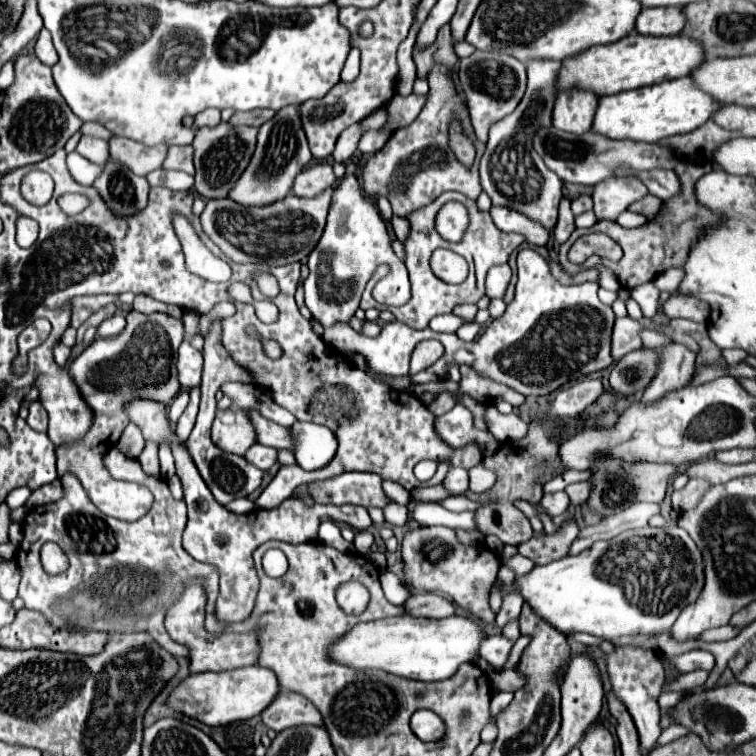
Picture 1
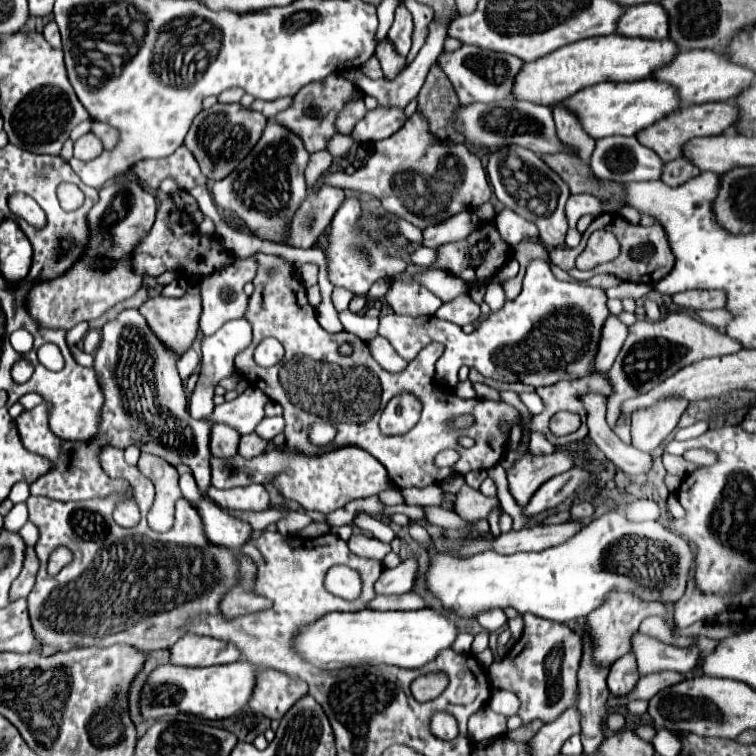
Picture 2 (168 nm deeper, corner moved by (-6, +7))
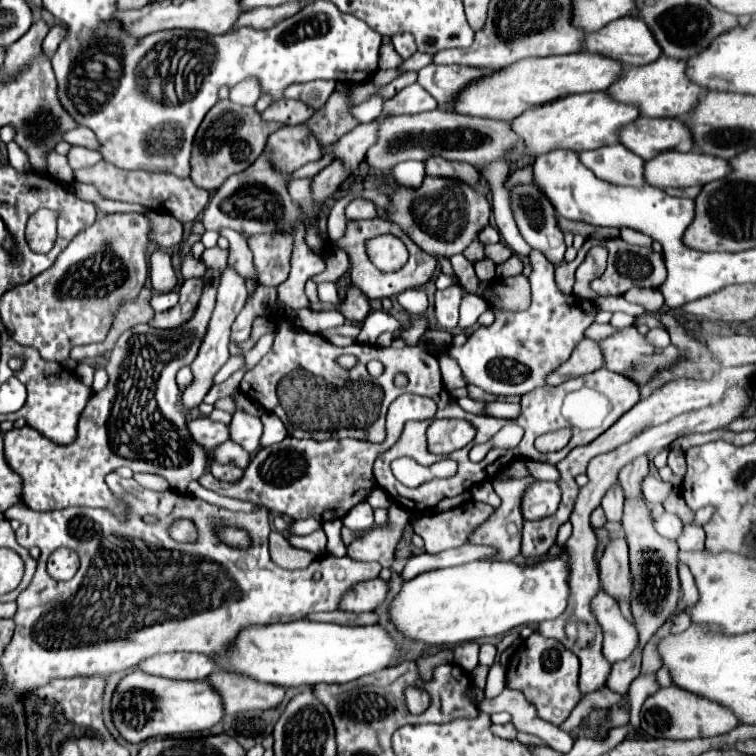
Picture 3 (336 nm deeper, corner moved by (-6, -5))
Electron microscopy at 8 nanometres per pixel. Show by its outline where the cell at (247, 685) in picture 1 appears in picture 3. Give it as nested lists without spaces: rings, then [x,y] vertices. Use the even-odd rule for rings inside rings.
[[[133,670],[127,674],[113,696],[113,722],[127,742],[143,742],[153,736],[171,736],[181,732],[201,732],[219,724],[225,716],[219,692],[207,680],[183,682]]]

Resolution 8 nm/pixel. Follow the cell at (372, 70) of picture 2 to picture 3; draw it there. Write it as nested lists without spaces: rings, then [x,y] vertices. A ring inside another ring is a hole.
[[[417,51],[411,58],[405,60],[399,67],[402,72],[418,71],[432,63],[433,55]]]

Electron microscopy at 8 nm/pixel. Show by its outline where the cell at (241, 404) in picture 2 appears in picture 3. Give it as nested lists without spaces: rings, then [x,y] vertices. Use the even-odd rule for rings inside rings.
[[[199,416],[187,424],[191,428],[191,436],[195,436],[197,444],[203,444],[205,450],[215,450],[223,442],[231,440],[229,424],[215,422],[209,416]]]

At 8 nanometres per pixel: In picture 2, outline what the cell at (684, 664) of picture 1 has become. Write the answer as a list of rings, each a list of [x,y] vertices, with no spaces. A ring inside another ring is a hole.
[[[635,632],[635,636],[631,636],[631,652],[637,658],[641,676],[663,670],[685,674],[699,664],[699,650],[695,646],[689,650],[677,648],[641,632]]]

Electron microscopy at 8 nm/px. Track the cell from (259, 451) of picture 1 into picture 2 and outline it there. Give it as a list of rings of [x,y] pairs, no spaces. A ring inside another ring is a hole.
[[[255,432],[241,436],[239,440],[239,456],[243,458],[253,458],[259,456],[267,448],[267,440],[261,440]]]

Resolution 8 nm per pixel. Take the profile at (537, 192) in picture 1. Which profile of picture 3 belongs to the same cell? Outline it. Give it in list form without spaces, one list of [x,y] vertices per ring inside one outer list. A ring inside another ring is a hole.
[[[535,182],[529,184],[517,184],[513,188],[509,188],[509,202],[511,202],[511,212],[513,218],[525,238],[525,242],[531,248],[539,248],[547,260],[551,260],[551,264],[561,264],[563,262],[563,254],[565,254],[565,242],[563,242],[563,232],[559,228],[557,222],[557,212],[551,204],[551,200],[541,192],[541,188]]]

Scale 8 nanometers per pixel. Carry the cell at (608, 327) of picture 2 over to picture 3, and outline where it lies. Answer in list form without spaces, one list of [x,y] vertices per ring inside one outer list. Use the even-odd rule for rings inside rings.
[[[585,338],[577,344],[577,348],[571,354],[571,358],[567,360],[567,364],[563,364],[559,370],[553,372],[553,376],[547,378],[547,384],[559,386],[571,378],[579,378],[579,376],[597,372],[603,366],[605,366],[605,356],[603,356],[601,344],[591,338]]]

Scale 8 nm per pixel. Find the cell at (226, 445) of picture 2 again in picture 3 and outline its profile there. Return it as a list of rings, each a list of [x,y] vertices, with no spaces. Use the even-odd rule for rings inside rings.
[[[215,460],[211,462],[209,470],[211,470],[211,474],[213,474],[215,478],[219,478],[219,480],[223,480],[223,482],[237,482],[237,480],[243,476],[243,470],[241,470],[241,468],[233,466],[233,464],[219,464],[219,462],[215,462]]]

